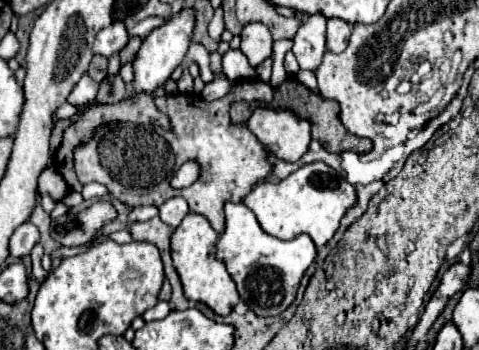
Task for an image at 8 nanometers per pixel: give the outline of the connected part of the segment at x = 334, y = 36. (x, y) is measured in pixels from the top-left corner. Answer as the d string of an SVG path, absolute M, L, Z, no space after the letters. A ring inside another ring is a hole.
M330 18L328 20L328 32L326 32L328 50L330 52L344 52L348 46L350 32L352 32L352 26L348 22L344 22L340 18Z

